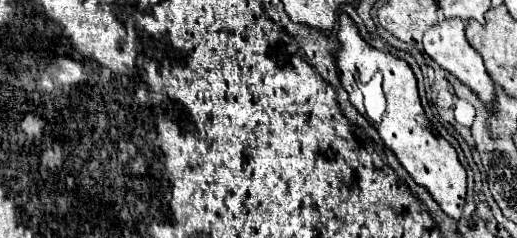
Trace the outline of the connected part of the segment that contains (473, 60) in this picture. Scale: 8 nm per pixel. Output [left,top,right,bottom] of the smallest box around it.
[424,19,494,109]

